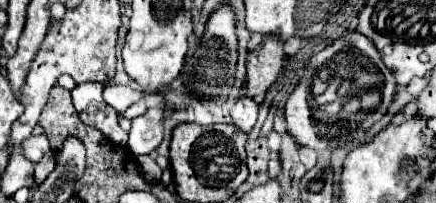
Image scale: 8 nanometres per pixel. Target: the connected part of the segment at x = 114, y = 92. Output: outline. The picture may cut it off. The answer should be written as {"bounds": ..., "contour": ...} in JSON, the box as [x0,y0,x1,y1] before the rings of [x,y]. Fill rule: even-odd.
{"bounds":[103,83,145,113],"contour":[[[109,83],[103,91],[103,99],[119,113],[123,113],[127,107],[141,101],[143,97],[145,93],[141,89],[133,89],[131,85],[119,85],[119,83]]]}

